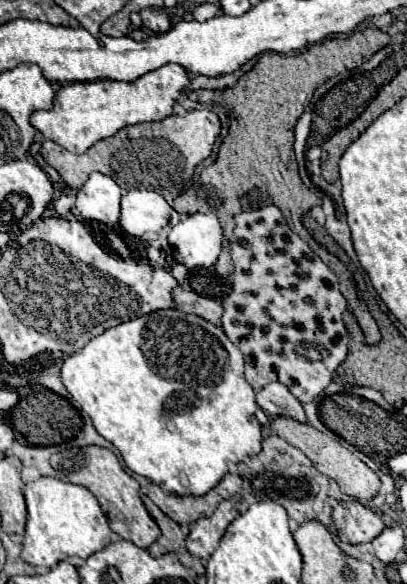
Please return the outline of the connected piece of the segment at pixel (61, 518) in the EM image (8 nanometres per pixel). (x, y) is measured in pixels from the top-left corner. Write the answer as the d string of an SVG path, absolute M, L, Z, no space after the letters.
M45 476L25 484L23 494L27 502L27 528L21 558L31 566L52 568L71 556L89 558L111 542L109 522L87 488Z

